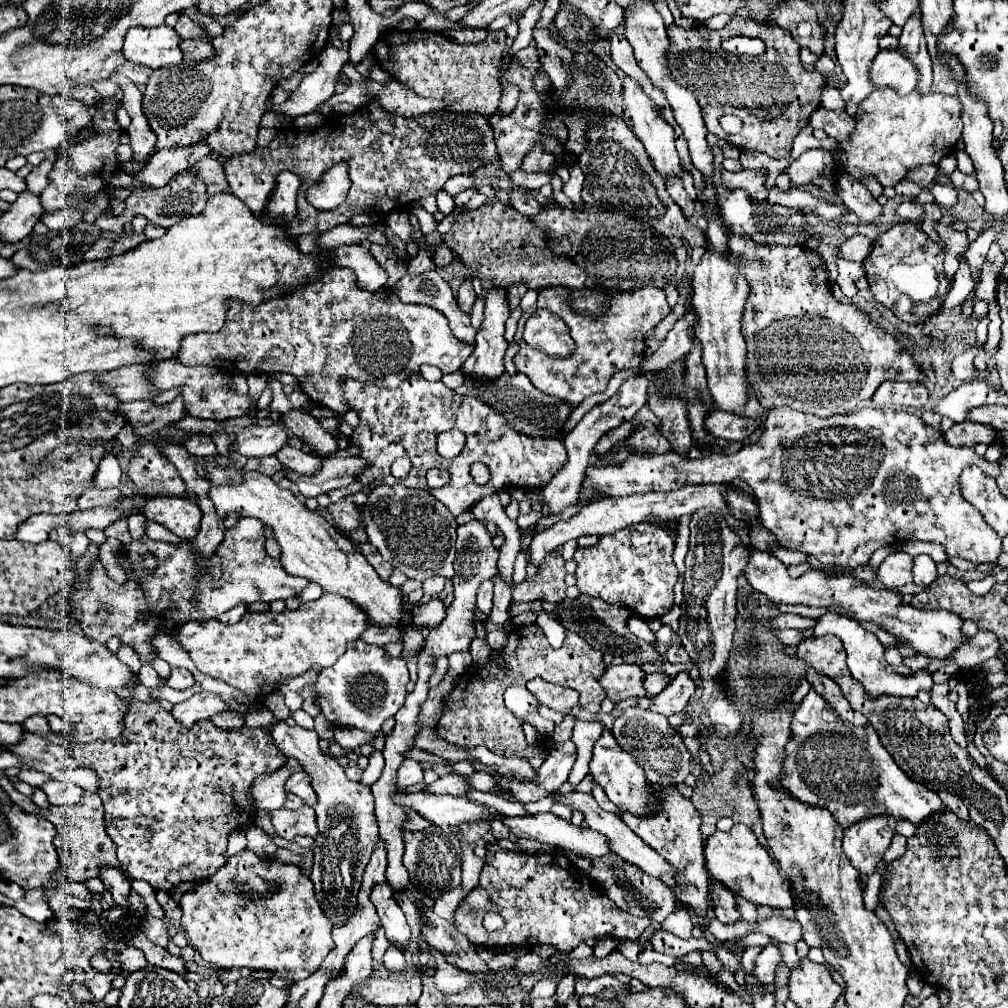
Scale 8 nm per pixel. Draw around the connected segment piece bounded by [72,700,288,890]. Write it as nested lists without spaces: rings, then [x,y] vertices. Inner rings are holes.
[[[132,700],[122,718],[124,730],[114,740],[76,744],[74,758],[98,776],[98,794],[104,804],[106,834],[116,844],[116,856],[130,880],[146,880],[154,890],[172,890],[184,880],[212,876],[228,862],[226,844],[234,828],[244,826],[252,814],[250,780],[258,772],[274,772],[288,758],[276,748],[270,726],[218,730],[210,720],[182,728],[158,702]]]

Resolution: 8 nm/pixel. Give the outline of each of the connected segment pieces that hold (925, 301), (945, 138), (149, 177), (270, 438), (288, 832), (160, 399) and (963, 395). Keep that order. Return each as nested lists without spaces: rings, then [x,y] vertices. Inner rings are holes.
[[[896,224],[880,234],[872,244],[872,252],[864,260],[866,280],[874,298],[906,324],[912,324],[912,320],[922,324],[942,308],[945,295],[950,290],[946,274],[942,276],[942,266],[942,246],[930,240],[928,234],[918,230],[914,224]]]
[[[890,88],[874,90],[858,104],[854,120],[856,128],[846,142],[838,142],[834,158],[854,180],[874,176],[882,186],[896,186],[910,170],[922,164],[938,164],[956,150],[956,142],[962,134],[960,102],[934,92],[918,98],[916,92],[898,96],[898,92],[890,92]]]
[[[196,144],[194,148],[184,148],[184,150],[178,148],[178,152],[158,150],[148,160],[148,164],[140,172],[134,172],[132,176],[150,188],[162,188],[176,176],[176,172],[186,170],[194,162],[206,158],[208,152],[210,148],[206,148],[206,144]]]
[[[252,426],[252,428],[242,428],[234,440],[234,448],[240,456],[244,458],[254,458],[254,456],[270,456],[276,454],[278,448],[286,446],[288,434],[284,432],[282,426]]]
[[[300,806],[296,810],[278,808],[278,810],[268,812],[268,816],[278,836],[286,840],[292,840],[298,834],[316,838],[316,814],[314,814],[314,808],[310,806]]]
[[[172,388],[172,390],[166,390],[166,392],[158,392],[156,396],[150,398],[150,402],[158,404],[158,406],[160,406],[160,404],[168,404],[168,402],[172,402],[172,400],[180,394],[180,390],[182,390],[182,388]]]
[[[972,380],[958,386],[946,398],[936,400],[932,410],[940,416],[948,416],[954,422],[964,422],[972,408],[978,408],[986,402],[988,386],[984,380]]]

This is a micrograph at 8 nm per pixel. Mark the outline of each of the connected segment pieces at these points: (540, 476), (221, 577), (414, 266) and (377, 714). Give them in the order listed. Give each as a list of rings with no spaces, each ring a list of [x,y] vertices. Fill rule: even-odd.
[[[414,374],[404,380],[398,390],[380,390],[368,384],[360,384],[358,380],[342,380],[342,388],[346,400],[360,416],[360,424],[352,434],[352,444],[360,446],[360,456],[370,460],[372,466],[358,476],[358,482],[364,486],[376,484],[396,484],[398,480],[390,474],[390,464],[398,458],[410,458],[412,470],[410,476],[404,480],[406,486],[416,486],[430,490],[426,484],[426,472],[430,468],[446,468],[450,472],[450,482],[442,488],[432,488],[430,492],[454,512],[454,516],[462,514],[464,510],[472,508],[482,496],[496,494],[500,488],[544,488],[550,482],[554,472],[562,468],[566,462],[566,448],[558,438],[546,436],[524,436],[510,428],[508,420],[494,410],[492,406],[484,404],[476,396],[458,396],[454,390],[448,390],[442,382],[428,382],[422,374]],[[446,430],[462,430],[468,438],[466,448],[460,452],[458,458],[446,460],[436,452],[436,438],[440,432]],[[484,462],[492,478],[488,484],[478,486],[470,476],[470,464]]]
[[[240,518],[232,528],[224,530],[224,540],[204,562],[204,568],[200,568],[198,554],[186,540],[180,544],[158,542],[148,536],[132,540],[128,548],[120,548],[120,566],[126,572],[126,582],[114,582],[100,560],[92,562],[86,584],[72,590],[68,596],[72,614],[88,638],[106,644],[108,638],[118,636],[122,644],[134,648],[140,662],[152,664],[158,652],[150,642],[160,630],[166,632],[190,620],[216,618],[240,602],[252,604],[286,600],[290,596],[298,596],[308,586],[308,580],[286,574],[280,560],[266,554],[264,542],[264,524],[258,518]],[[148,554],[156,556],[158,568],[148,570],[144,566],[144,556]]]
[[[418,250],[418,256],[412,258],[410,264],[408,264],[408,274],[418,276],[418,274],[424,274],[424,272],[430,272],[430,270],[436,270],[436,264],[432,262],[430,252],[428,250]]]
[[[354,640],[348,644],[348,650],[338,658],[338,662],[330,668],[322,668],[316,682],[316,702],[320,706],[320,714],[334,726],[354,726],[370,734],[378,734],[386,716],[394,716],[398,708],[404,706],[406,700],[406,684],[408,684],[408,668],[402,658],[388,658],[382,648],[370,646],[362,640]],[[364,674],[376,674],[384,680],[386,696],[380,704],[372,704],[368,710],[358,708],[352,698],[352,692]]]

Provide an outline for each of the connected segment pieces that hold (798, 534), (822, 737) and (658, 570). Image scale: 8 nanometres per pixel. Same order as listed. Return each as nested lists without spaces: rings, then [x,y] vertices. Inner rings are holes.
[[[774,408],[768,412],[766,416],[766,424],[764,424],[764,432],[760,436],[758,442],[750,442],[746,444],[742,450],[738,450],[736,454],[710,454],[710,456],[702,456],[698,460],[692,460],[688,456],[678,456],[676,452],[668,452],[662,456],[636,456],[636,454],[628,454],[628,458],[622,464],[608,464],[602,468],[588,468],[586,476],[582,480],[582,488],[578,494],[578,502],[592,502],[600,496],[610,496],[610,498],[620,498],[620,496],[632,496],[632,494],[646,494],[646,492],[664,492],[664,490],[678,490],[686,484],[722,484],[722,482],[732,482],[734,478],[742,478],[756,494],[758,498],[758,506],[760,506],[760,518],[762,518],[762,526],[768,528],[778,542],[784,548],[790,550],[800,550],[804,554],[812,554],[816,556],[822,564],[830,564],[830,566],[850,566],[850,568],[858,568],[864,566],[870,556],[884,546],[892,546],[896,542],[906,542],[910,538],[918,538],[918,540],[928,540],[928,542],[938,542],[944,546],[948,556],[960,556],[964,560],[970,560],[974,564],[982,564],[982,562],[996,562],[998,556],[1002,554],[1002,541],[996,535],[996,532],[986,524],[984,516],[972,506],[968,504],[962,494],[960,494],[960,486],[958,486],[958,476],[962,472],[964,466],[980,466],[987,475],[996,478],[1000,474],[1000,466],[998,462],[986,462],[984,457],[978,456],[972,448],[954,448],[948,446],[948,442],[942,438],[942,434],[938,430],[934,430],[932,426],[924,424],[918,416],[902,412],[902,410],[880,410],[880,408],[864,408],[856,414],[844,414],[844,416],[830,416],[830,418],[818,418],[812,414],[804,414],[804,412],[796,412],[792,408]]]
[[[810,690],[804,696],[804,700],[798,706],[798,712],[794,712],[792,716],[792,738],[786,744],[780,780],[782,788],[792,798],[808,806],[826,808],[842,830],[872,816],[890,816],[894,820],[908,820],[914,826],[920,826],[930,816],[946,812],[946,806],[942,804],[942,800],[934,790],[908,778],[908,774],[902,768],[898,768],[898,764],[894,762],[890,752],[882,746],[878,734],[870,724],[866,728],[852,726],[850,722],[840,718],[838,712],[816,690]]]
[[[634,524],[634,528],[622,528],[622,532],[602,536],[596,546],[578,548],[574,552],[574,560],[578,562],[576,586],[582,594],[602,598],[610,604],[626,604],[632,612],[638,612],[646,620],[660,618],[672,608],[674,600],[672,588],[678,580],[678,570],[672,562],[672,552],[674,552],[674,536],[656,524]]]

